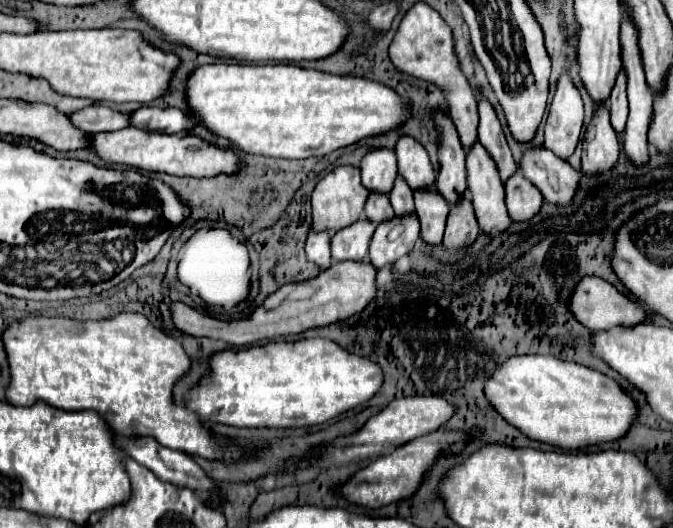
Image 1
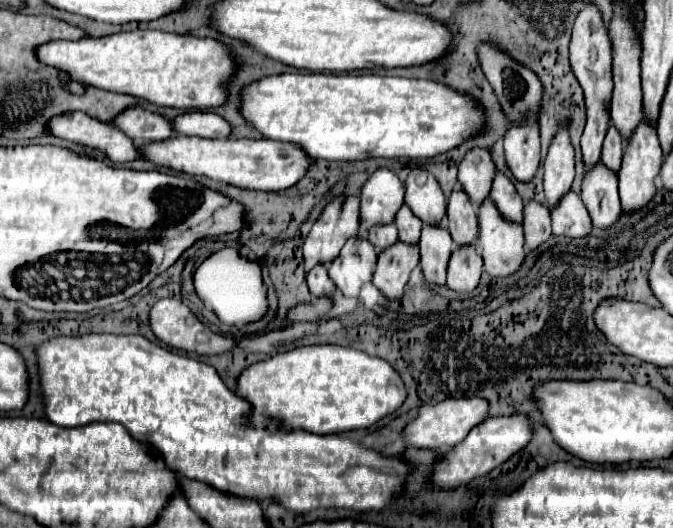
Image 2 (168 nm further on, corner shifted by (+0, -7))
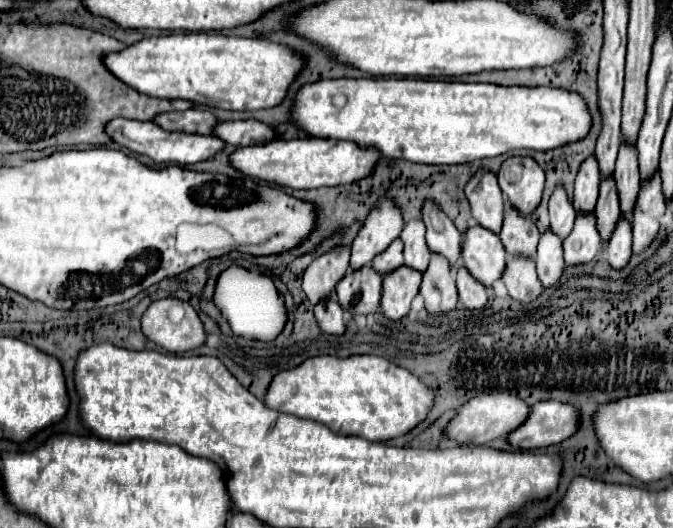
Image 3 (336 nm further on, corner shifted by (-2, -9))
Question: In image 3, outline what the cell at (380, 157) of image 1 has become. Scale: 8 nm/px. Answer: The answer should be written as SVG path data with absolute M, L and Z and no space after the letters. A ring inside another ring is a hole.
M381 202L371 212L371 218L359 230L353 246L351 246L351 270L359 270L369 266L371 260L381 254L403 230L403 218L399 218L399 210L391 206L391 202Z

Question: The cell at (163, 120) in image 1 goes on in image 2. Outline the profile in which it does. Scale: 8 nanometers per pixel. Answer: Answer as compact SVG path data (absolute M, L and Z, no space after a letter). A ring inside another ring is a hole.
M191 110L173 120L173 132L181 136L201 136L201 138L227 138L231 126L213 112Z

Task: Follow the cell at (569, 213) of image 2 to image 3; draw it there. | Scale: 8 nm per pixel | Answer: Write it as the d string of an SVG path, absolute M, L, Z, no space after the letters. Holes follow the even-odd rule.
M589 214L587 218L577 216L573 232L563 242L563 250L565 250L565 262L569 266L587 264L595 260L595 256L601 250L599 234L595 230L595 214Z

